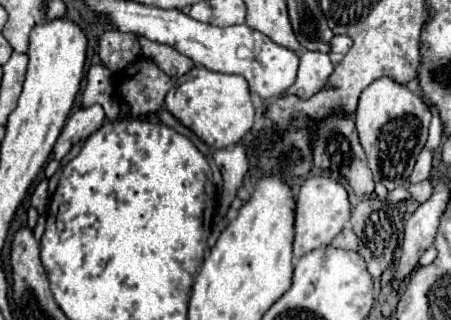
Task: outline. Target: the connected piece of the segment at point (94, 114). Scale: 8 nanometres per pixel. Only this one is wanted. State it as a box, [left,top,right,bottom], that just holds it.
[44,104,106,178]

